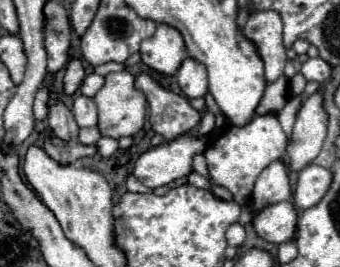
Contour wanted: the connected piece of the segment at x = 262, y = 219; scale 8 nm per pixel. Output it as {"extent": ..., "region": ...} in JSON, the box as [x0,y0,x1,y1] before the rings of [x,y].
{"extent":[252,202,298,246],"region":[[[278,202],[256,212],[252,224],[260,238],[280,246],[294,240],[298,226],[298,212],[292,206],[292,202]]]}

